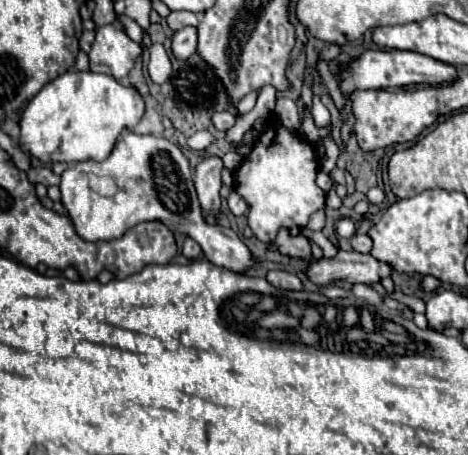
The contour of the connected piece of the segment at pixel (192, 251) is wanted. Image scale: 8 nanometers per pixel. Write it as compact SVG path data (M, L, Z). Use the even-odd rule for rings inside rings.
M187 238L183 244L183 256L189 260L195 260L195 258L199 258L199 254L201 254L201 246L195 240Z

